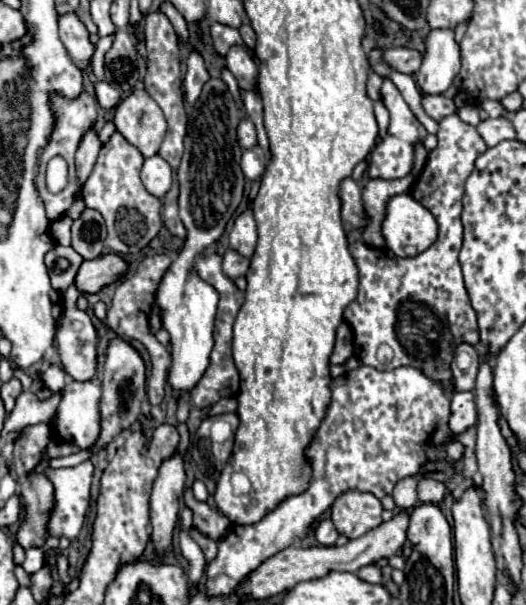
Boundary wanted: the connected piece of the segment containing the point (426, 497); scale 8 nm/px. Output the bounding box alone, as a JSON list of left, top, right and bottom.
[417,477,445,503]

